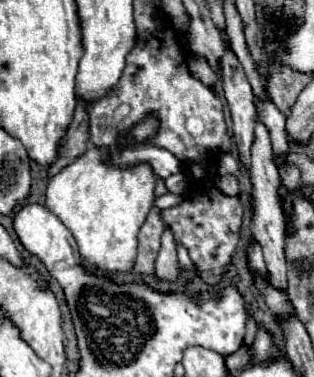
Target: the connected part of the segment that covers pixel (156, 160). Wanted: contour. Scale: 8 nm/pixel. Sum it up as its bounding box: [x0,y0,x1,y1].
[123,145,183,177]

